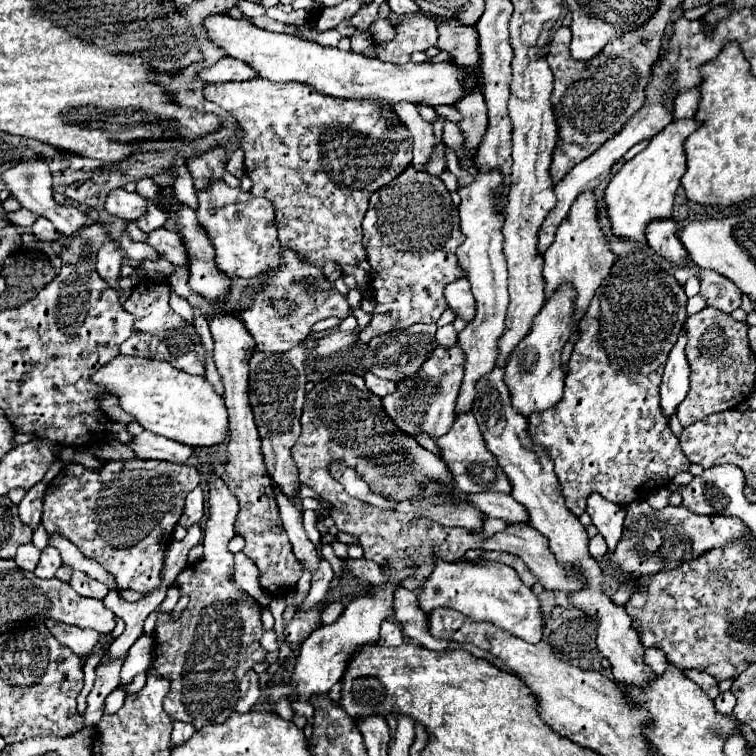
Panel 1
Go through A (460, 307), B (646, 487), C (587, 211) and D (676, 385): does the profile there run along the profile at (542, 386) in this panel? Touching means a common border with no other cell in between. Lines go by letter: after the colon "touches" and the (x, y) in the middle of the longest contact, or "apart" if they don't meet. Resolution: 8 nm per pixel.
A: apart
B: touches (555, 403)
C: touches (571, 301)
D: apart

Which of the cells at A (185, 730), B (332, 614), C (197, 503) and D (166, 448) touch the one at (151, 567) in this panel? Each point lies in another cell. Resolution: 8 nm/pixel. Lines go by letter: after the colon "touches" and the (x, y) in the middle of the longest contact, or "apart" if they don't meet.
A: apart
B: apart
C: touches (184, 502)
D: touches (160, 459)

